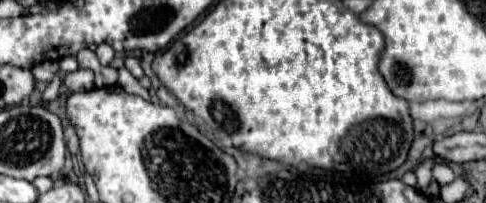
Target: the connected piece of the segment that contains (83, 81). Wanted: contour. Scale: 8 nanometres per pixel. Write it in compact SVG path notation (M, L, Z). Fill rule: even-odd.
M79 68L77 72L69 72L63 80L63 84L71 90L71 92L87 92L93 88L93 72Z

